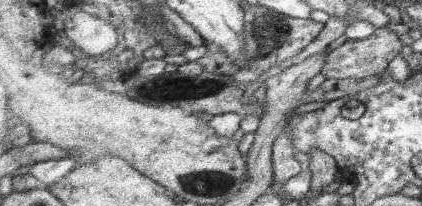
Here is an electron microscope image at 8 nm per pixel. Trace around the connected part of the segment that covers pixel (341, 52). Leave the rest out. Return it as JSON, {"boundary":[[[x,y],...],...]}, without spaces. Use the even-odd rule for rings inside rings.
{"boundary":[[[377,27],[377,32],[370,38],[364,40],[346,40],[343,45],[329,52],[321,74],[325,74],[326,78],[351,78],[354,80],[362,80],[369,76],[380,75],[388,64],[402,52],[404,43],[400,40],[400,35],[395,34],[388,27]]]}

